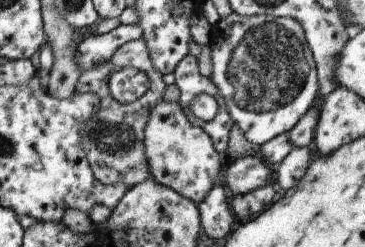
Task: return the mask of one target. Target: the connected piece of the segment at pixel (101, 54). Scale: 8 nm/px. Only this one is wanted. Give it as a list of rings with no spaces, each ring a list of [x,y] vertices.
[[[120,24],[108,33],[79,38],[76,63],[82,72],[94,69],[97,64],[110,61],[121,45],[142,38],[142,34],[142,27],[138,24]]]

